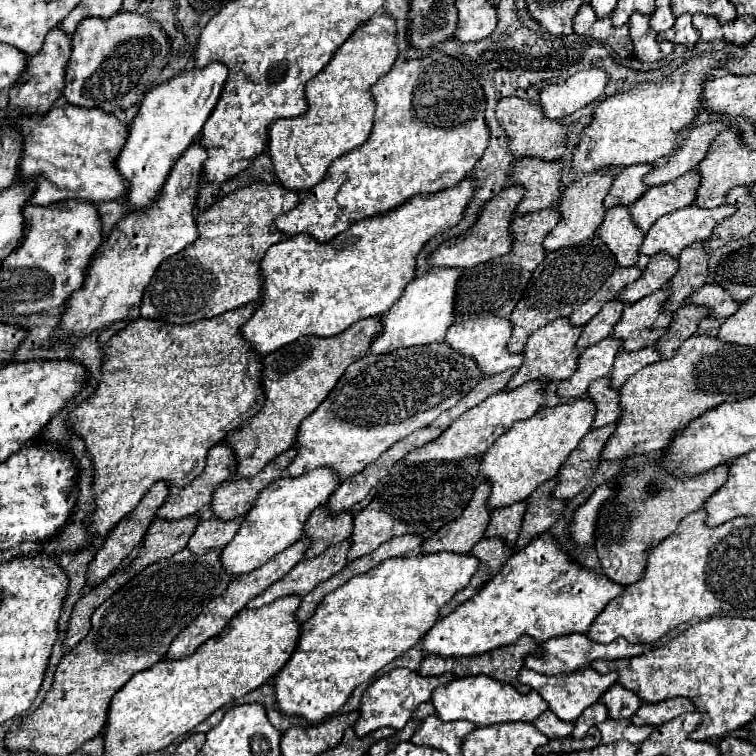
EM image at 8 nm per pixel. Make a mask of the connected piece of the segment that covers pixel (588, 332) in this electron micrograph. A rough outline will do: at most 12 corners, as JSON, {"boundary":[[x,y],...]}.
{"boundary":[[623,302],[605,304],[587,326],[583,326],[577,348],[613,334],[621,320]]}

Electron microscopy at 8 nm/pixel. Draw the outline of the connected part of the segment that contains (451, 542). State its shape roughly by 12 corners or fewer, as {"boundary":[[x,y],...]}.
{"boundary":[[491,484],[477,486],[465,512],[421,550],[469,554],[489,526]]}

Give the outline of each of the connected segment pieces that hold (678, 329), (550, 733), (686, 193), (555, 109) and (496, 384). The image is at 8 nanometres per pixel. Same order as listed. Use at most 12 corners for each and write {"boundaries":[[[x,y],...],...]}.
{"boundaries":[[[689,304],[675,312],[671,330],[657,342],[661,358],[699,330],[707,306]],[[551,710],[533,722],[547,738],[567,738],[573,722],[559,720]],[[699,172],[647,188],[631,206],[647,232],[661,216],[693,204]],[[581,70],[545,86],[545,116],[563,118],[595,102],[609,74]],[[515,370],[485,376],[453,410],[451,424],[491,394],[503,390]]]}

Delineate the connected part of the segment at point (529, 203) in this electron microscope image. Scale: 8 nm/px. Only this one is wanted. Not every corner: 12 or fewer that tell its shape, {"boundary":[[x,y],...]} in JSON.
{"boundary":[[517,160],[511,184],[525,186],[517,214],[557,208],[561,160]]}

